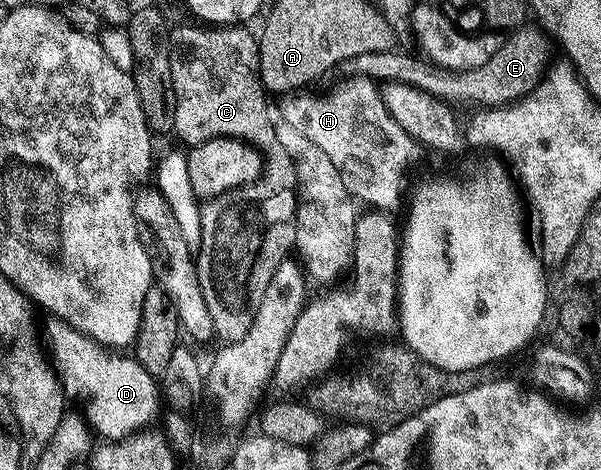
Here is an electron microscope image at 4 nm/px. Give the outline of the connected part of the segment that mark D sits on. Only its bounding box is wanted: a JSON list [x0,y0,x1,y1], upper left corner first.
[52,323,158,441]

